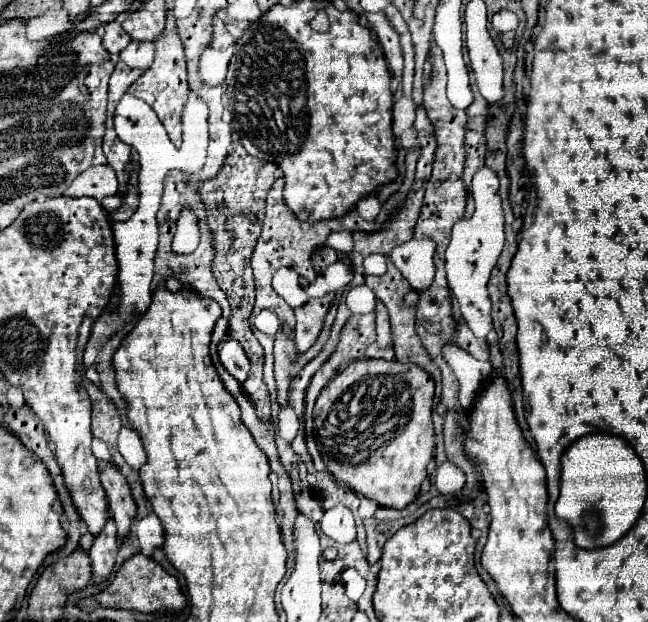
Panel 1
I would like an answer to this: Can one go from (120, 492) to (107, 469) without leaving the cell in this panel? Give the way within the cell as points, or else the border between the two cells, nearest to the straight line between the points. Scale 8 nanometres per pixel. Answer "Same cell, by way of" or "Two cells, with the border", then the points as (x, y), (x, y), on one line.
Same cell, by way of (118, 481)

